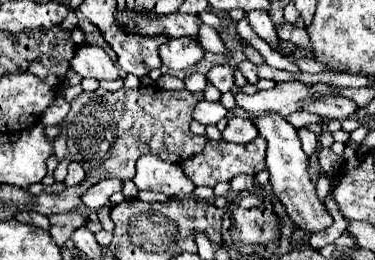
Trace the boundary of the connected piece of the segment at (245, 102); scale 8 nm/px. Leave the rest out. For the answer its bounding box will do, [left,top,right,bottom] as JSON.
[235,82,317,116]

